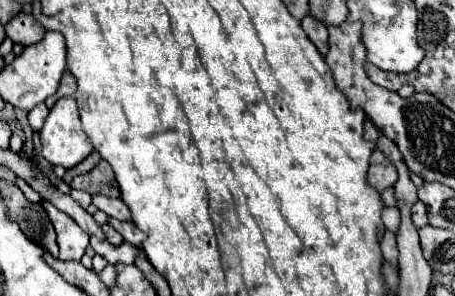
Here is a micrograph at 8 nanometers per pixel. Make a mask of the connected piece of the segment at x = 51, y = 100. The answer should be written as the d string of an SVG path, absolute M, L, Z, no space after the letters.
M66 71L66 73L64 73L64 77L62 77L62 81L60 81L58 91L56 91L52 97L48 97L48 99L46 99L46 105L48 105L48 107L52 107L58 99L62 99L62 97L72 97L74 93L76 93L76 79Z

